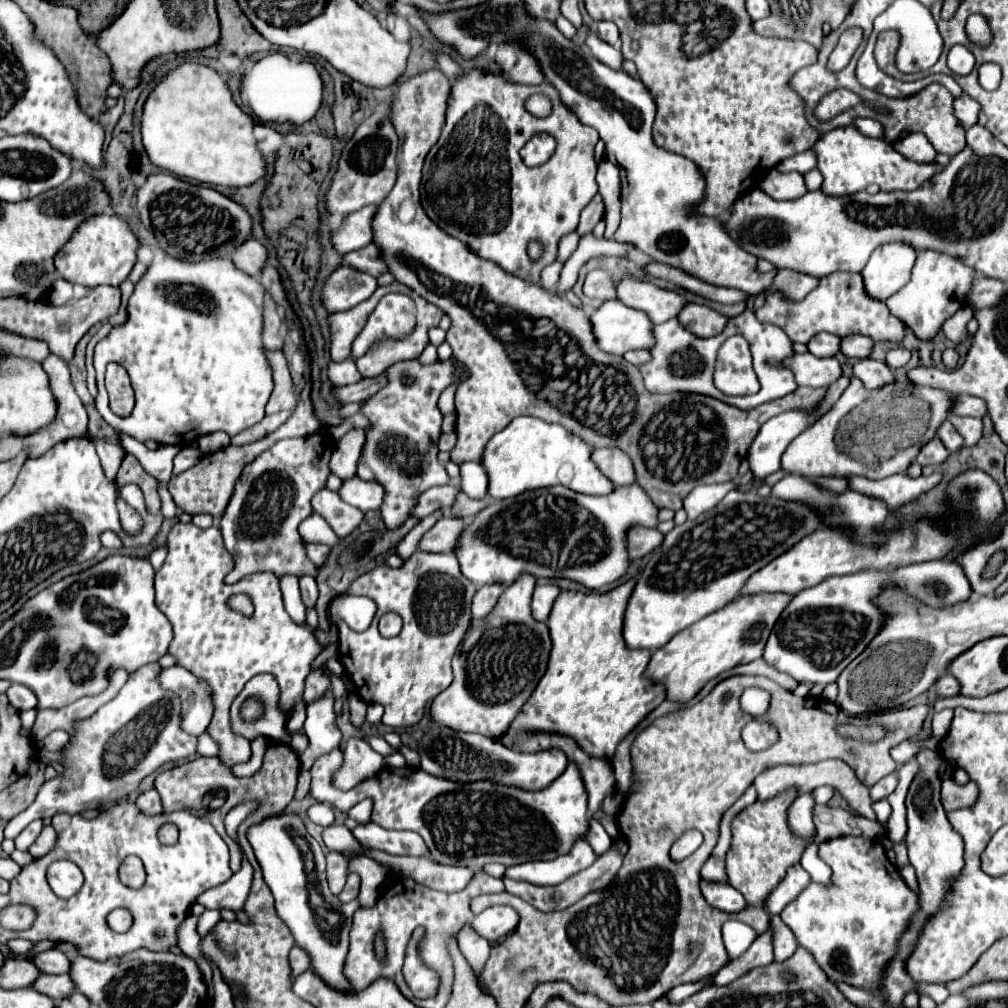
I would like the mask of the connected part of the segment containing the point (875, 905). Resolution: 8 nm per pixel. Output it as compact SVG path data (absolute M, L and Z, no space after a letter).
M862 836L826 840L818 846L818 856L832 868L832 886L810 884L798 894L796 900L792 900L780 912L780 918L794 932L798 944L816 958L818 966L828 974L828 978L874 990L884 966L898 948L900 934L904 932L910 916L918 908L918 896L904 884L904 880L896 876L894 868L886 860L880 840L870 840Z

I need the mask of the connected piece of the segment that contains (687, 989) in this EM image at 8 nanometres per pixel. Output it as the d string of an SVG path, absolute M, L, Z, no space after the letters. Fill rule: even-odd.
M704 978L704 982L692 982L692 984L682 984L682 986L674 988L674 990L676 990L676 996L674 996L674 998L678 998L678 1000L684 1000L684 998L692 996L694 992L698 992L698 990L703 989L704 987L708 986L708 984L712 984L712 980L710 980L710 978Z

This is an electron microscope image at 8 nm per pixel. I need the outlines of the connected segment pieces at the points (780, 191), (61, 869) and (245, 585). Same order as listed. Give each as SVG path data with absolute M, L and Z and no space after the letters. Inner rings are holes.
M776 168L768 170L768 174L760 182L760 188L776 200L792 200L792 198L800 198L808 192L802 174L798 174L798 172L784 174L784 172L778 172Z
M52 862L48 868L48 884L60 898L70 898L82 888L84 876L72 862Z
M176 522L168 534L168 558L154 578L156 606L174 630L168 654L176 658L178 666L184 666L210 686L214 720L206 728L206 734L218 742L218 760L230 770L234 764L246 764L250 760L250 742L230 732L228 716L230 704L244 684L252 676L272 674L280 684L282 700L294 704L294 696L302 696L310 664L322 652L314 628L294 622L284 610L278 578L272 572L256 572L238 580L238 584L224 584L222 580L232 566L234 560L230 560L216 526L204 530L196 524ZM238 592L252 596L256 610L250 618L226 606L228 596Z

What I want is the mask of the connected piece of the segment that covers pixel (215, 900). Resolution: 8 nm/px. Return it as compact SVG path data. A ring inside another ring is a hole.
M242 862L240 872L236 872L230 880L224 884L218 884L204 894L196 898L196 904L202 904L204 908L226 908L226 910L242 910L244 900L248 896L252 882L252 866L248 862Z

